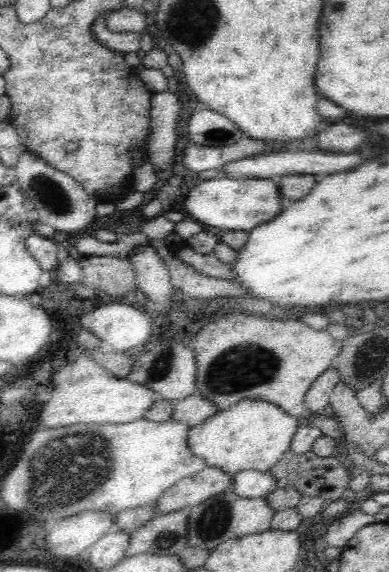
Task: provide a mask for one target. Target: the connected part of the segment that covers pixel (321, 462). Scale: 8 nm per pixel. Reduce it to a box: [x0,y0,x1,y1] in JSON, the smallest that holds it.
[270,450,353,503]

